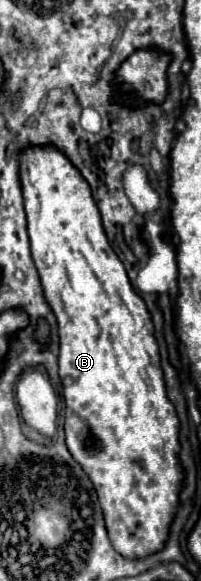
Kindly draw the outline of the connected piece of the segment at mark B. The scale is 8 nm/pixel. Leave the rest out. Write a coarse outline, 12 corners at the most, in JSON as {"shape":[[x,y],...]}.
{"shape":[[59,149],[21,153],[67,447],[113,547],[183,481],[151,315]]}

